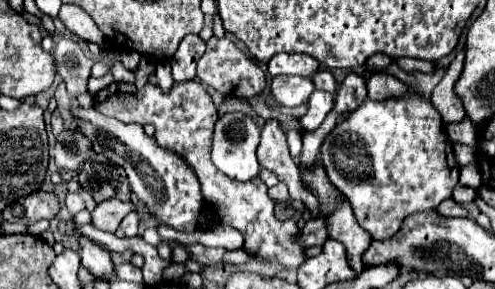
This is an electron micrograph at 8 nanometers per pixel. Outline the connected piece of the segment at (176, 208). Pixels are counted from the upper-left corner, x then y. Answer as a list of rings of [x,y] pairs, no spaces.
[[[72,107],[70,113],[76,121],[76,129],[90,139],[92,151],[114,157],[114,163],[126,171],[132,191],[148,205],[160,223],[176,231],[196,231],[196,217],[204,209],[204,199],[200,195],[198,179],[194,179],[194,173],[186,167],[186,163],[182,163],[182,159],[178,159],[178,155],[162,151],[158,143],[154,143],[154,137],[148,137],[140,125],[120,123],[118,119],[110,119],[100,111],[94,111],[94,107]]]

